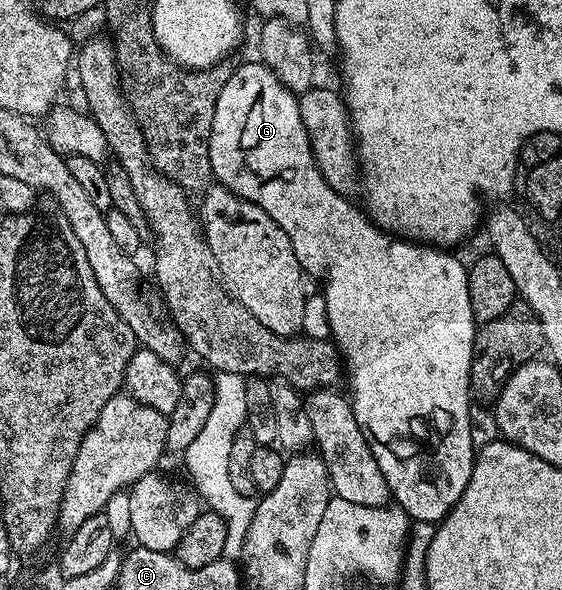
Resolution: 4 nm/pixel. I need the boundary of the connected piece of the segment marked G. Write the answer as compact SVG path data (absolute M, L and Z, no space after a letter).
M238 64L232 78L224 82L224 90L220 90L220 98L216 98L216 110L212 114L212 130L210 131L210 165L214 171L213 179L221 187L235 192L240 198L260 206L288 234L288 242L292 242L292 250L296 250L296 258L300 262L303 273L307 277L315 276L322 280L323 288L320 295L326 300L327 320L333 343L338 345L339 353L344 361L344 370L350 376L350 392L348 399L356 414L356 422L360 422L360 430L364 430L364 438L376 458L376 466L380 466L380 474L384 474L384 482L390 488L393 503L405 512L411 521L423 520L437 525L460 502L460 494L468 486L472 478L472 466L476 455L474 432L470 429L470 371L474 361L474 333L476 321L472 314L472 298L468 294L468 268L461 264L456 257L450 256L449 251L427 246L421 242L411 242L399 238L389 232L382 231L361 207L353 208L347 197L341 196L324 178L324 174L314 163L314 151L308 138L308 130L304 130L304 122L300 122L298 96L290 92L268 70L265 64Z

